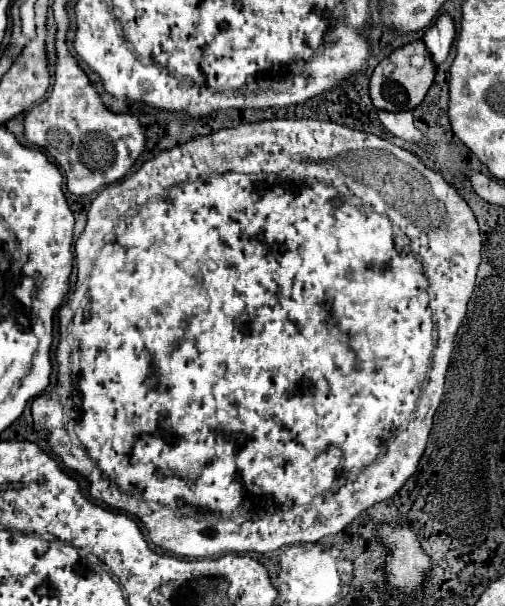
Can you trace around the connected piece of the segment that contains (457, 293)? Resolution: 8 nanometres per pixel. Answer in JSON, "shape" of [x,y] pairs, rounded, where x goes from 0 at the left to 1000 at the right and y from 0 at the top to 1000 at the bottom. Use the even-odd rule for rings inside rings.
{"shape":[[[525,198],[525,201],[509,201],[509,205],[477,205],[469,211],[446,211],[446,215],[422,218],[414,224],[386,228],[386,231],[378,231],[362,241],[350,241],[343,248],[327,248],[327,251],[311,254],[307,261],[291,264],[255,294],[208,310],[176,340],[172,373],[149,403],[149,419],[152,419],[152,472],[149,472],[149,482],[137,485],[133,498],[117,512],[121,561],[113,571],[113,597],[117,597],[113,637],[97,650],[73,653],[65,660],[65,667],[61,667],[65,693],[69,693],[69,700],[77,700],[77,696],[89,700],[93,726],[97,726],[105,749],[113,749],[133,772],[176,789],[176,795],[180,795],[176,809],[180,809],[180,818],[188,825],[208,828],[236,845],[251,845],[251,848],[271,851],[287,865],[287,871],[295,875],[295,888],[303,891],[303,898],[311,898],[311,901],[319,901],[343,914],[358,914],[358,917],[374,917],[374,921],[406,921],[406,917],[438,917],[438,914],[453,914],[453,911],[465,911],[465,914],[477,914],[477,911],[541,911],[564,898],[628,894],[640,884],[675,878],[719,842],[727,842],[731,835],[739,835],[754,825],[774,822],[806,795],[806,789],[826,776],[830,756],[838,752],[838,743],[842,743],[846,723],[850,723],[850,710],[857,700],[857,683],[861,683],[861,677],[873,663],[873,653],[879,650],[881,622],[891,601],[893,578],[897,578],[897,558],[913,538],[913,528],[921,525],[925,498],[941,479],[941,452],[945,452],[949,439],[929,439],[929,432],[952,432],[952,386],[949,386],[945,363],[941,363],[933,343],[925,340],[925,333],[905,320],[905,314],[893,304],[885,304],[877,297],[877,290],[869,284],[846,277],[822,254],[814,254],[814,251],[806,251],[806,248],[798,248],[798,244],[790,244],[790,241],[782,241],[782,238],[774,238],[774,234],[766,234],[743,221],[695,215],[687,208],[675,208],[675,205],[663,205],[651,198]],[[853,515],[857,515],[857,531],[861,531],[861,564],[853,554],[857,551]]]}

